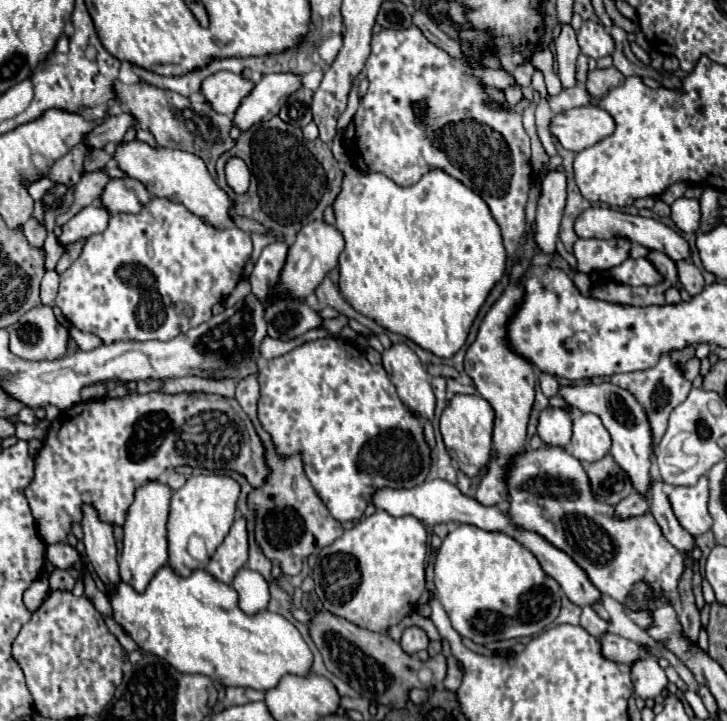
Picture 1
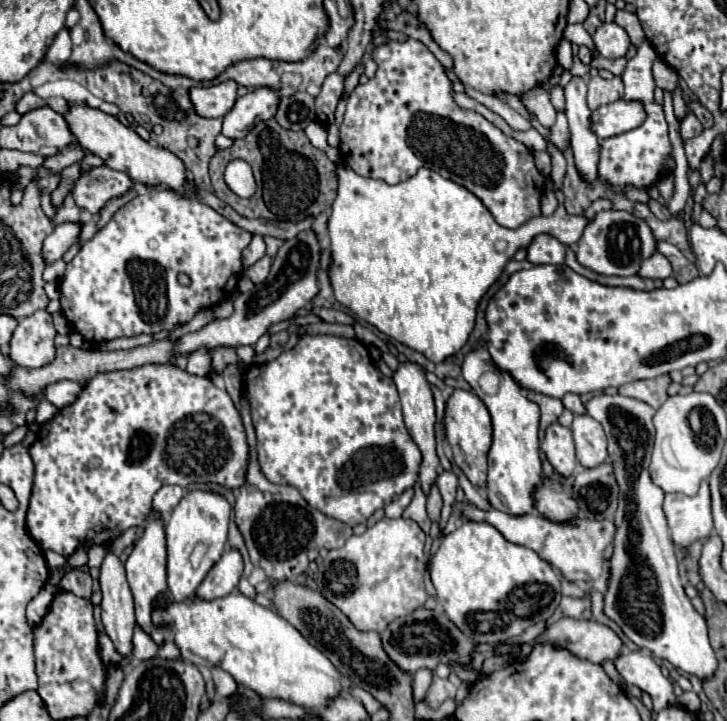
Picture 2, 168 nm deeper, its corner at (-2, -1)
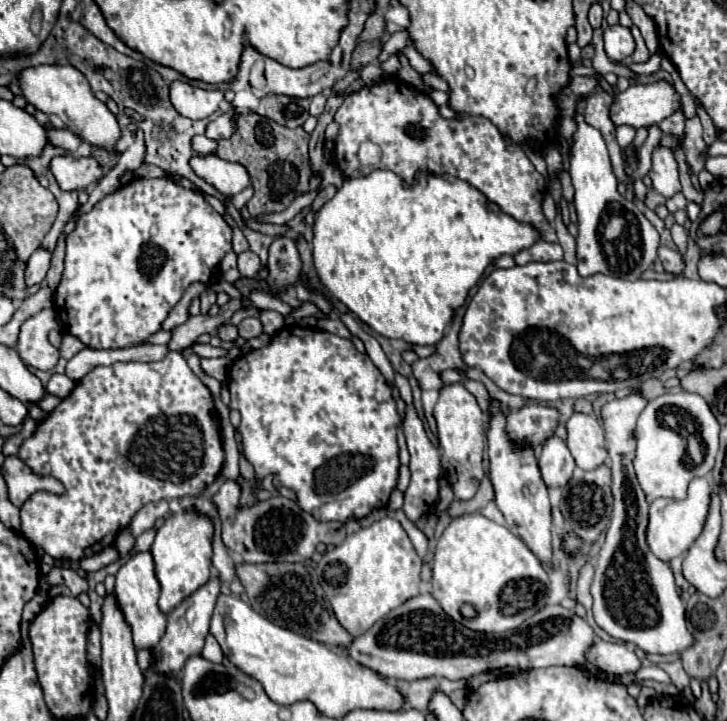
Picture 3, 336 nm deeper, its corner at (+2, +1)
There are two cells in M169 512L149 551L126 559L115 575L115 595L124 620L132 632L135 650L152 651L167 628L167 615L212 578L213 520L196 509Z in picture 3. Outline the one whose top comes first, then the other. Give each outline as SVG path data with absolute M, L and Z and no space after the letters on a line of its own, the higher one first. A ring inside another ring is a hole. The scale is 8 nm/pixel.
M196 509L169 512L165 523L156 533L149 552L152 553L154 572L161 586L158 608L168 615L193 592L202 588L212 578L212 535L213 520Z
M144 551L130 555L116 573L115 580L113 595L132 632L135 650L154 650L167 628L167 615L158 608L161 586L154 572L152 553Z

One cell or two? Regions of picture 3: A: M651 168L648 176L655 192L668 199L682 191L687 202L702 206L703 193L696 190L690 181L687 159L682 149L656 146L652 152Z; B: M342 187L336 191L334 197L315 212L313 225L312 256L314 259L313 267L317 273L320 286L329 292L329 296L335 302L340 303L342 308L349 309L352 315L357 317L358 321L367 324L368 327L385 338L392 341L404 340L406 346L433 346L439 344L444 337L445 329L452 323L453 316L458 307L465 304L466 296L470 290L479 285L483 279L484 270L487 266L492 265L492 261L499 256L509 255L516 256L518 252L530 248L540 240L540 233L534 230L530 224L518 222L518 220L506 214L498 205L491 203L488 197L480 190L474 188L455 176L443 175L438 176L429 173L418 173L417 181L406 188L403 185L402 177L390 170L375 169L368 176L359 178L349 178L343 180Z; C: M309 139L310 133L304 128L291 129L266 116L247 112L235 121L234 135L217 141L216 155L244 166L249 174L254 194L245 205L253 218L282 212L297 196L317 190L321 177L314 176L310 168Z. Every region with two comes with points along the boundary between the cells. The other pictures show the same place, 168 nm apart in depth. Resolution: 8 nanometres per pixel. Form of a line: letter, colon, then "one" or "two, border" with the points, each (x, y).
A: two, border (673, 149), (678, 170), (682, 190)
B: one
C: one

